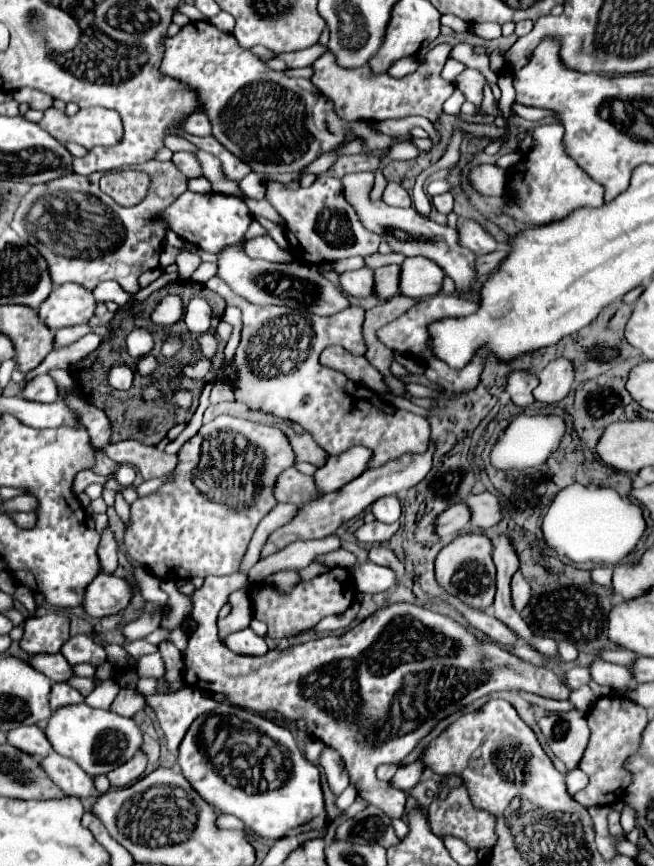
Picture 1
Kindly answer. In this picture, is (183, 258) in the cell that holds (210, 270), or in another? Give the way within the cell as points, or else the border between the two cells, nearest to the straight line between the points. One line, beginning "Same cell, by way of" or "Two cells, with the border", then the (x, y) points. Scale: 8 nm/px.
Two cells, with the border (190, 282), (192, 275), (194, 274), (194, 271), (196, 271), (196, 269), (198, 269), (198, 267), (203, 263)

